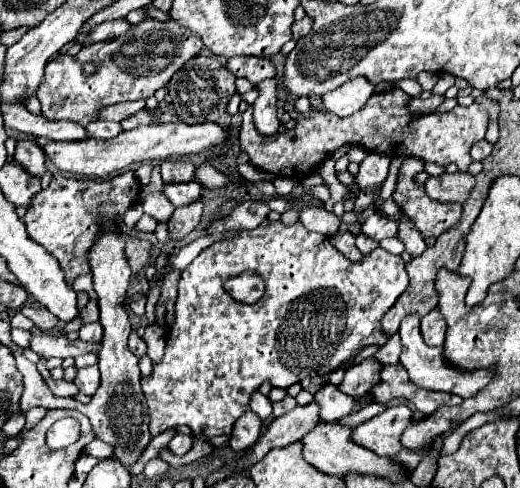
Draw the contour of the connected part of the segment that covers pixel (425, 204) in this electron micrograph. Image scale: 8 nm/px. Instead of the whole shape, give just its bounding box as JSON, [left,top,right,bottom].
[392,157,462,237]

